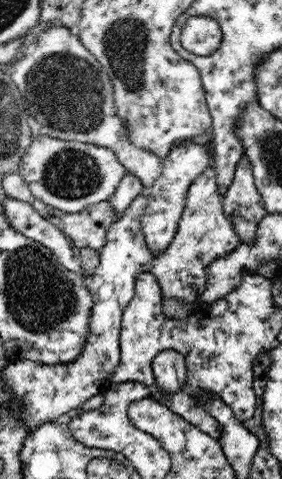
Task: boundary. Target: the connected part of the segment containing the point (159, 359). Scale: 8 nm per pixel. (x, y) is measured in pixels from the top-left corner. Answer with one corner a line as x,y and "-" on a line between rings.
162,350
152,360
155,385
163,393
175,394
183,391
186,382
186,360
177,350

